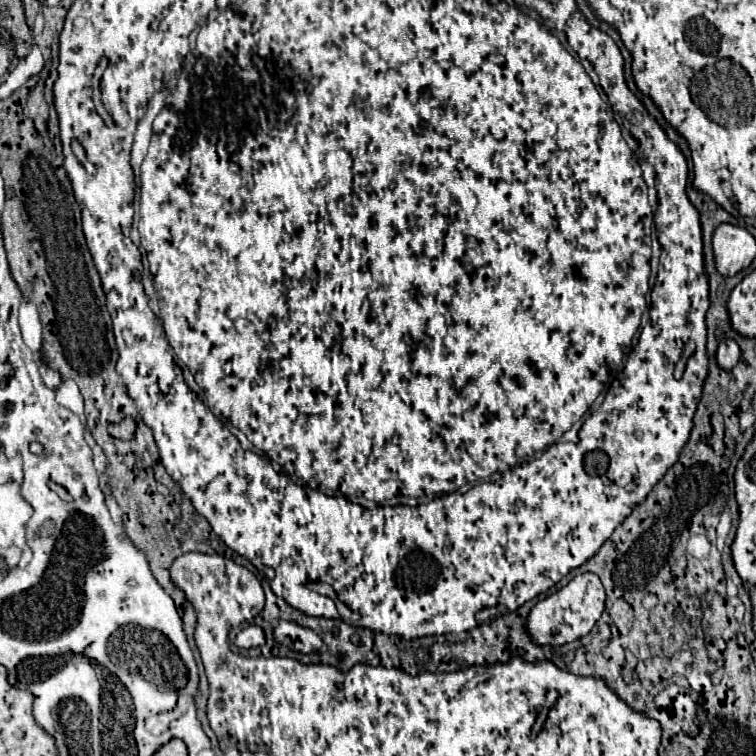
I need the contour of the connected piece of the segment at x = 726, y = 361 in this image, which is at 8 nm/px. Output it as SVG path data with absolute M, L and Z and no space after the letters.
M725 339L719 343L719 349L717 349L717 365L723 371L731 371L737 365L739 355L741 355L739 345L733 339Z

